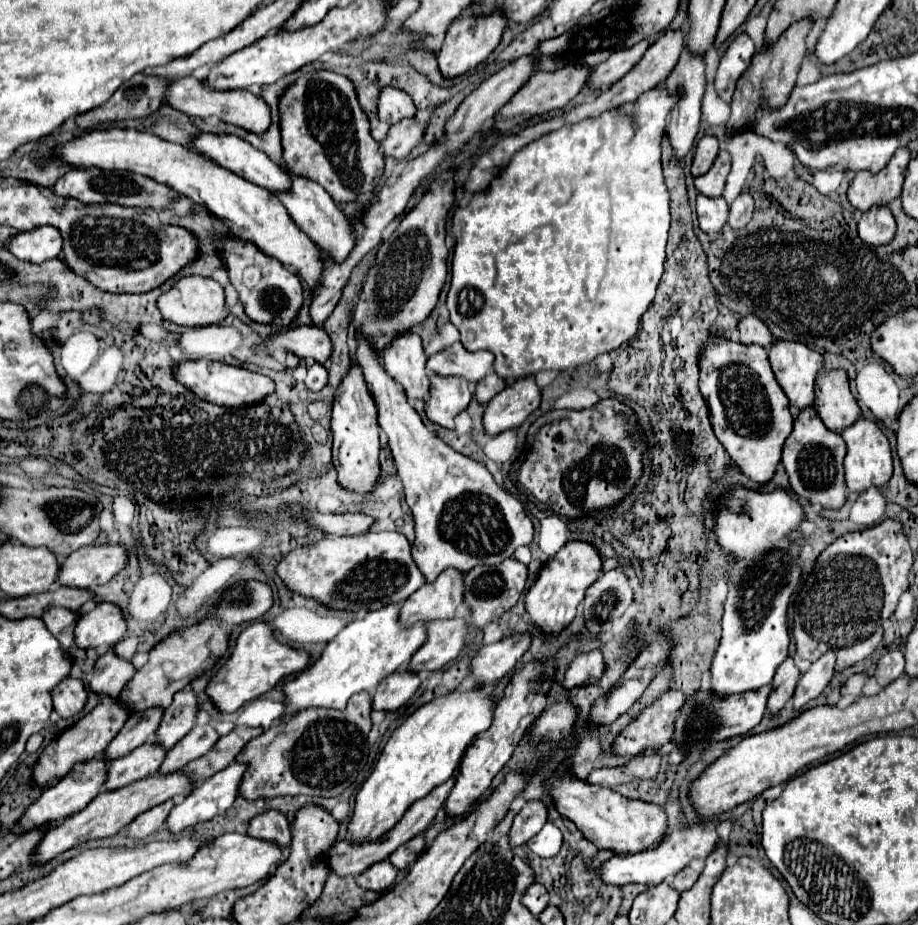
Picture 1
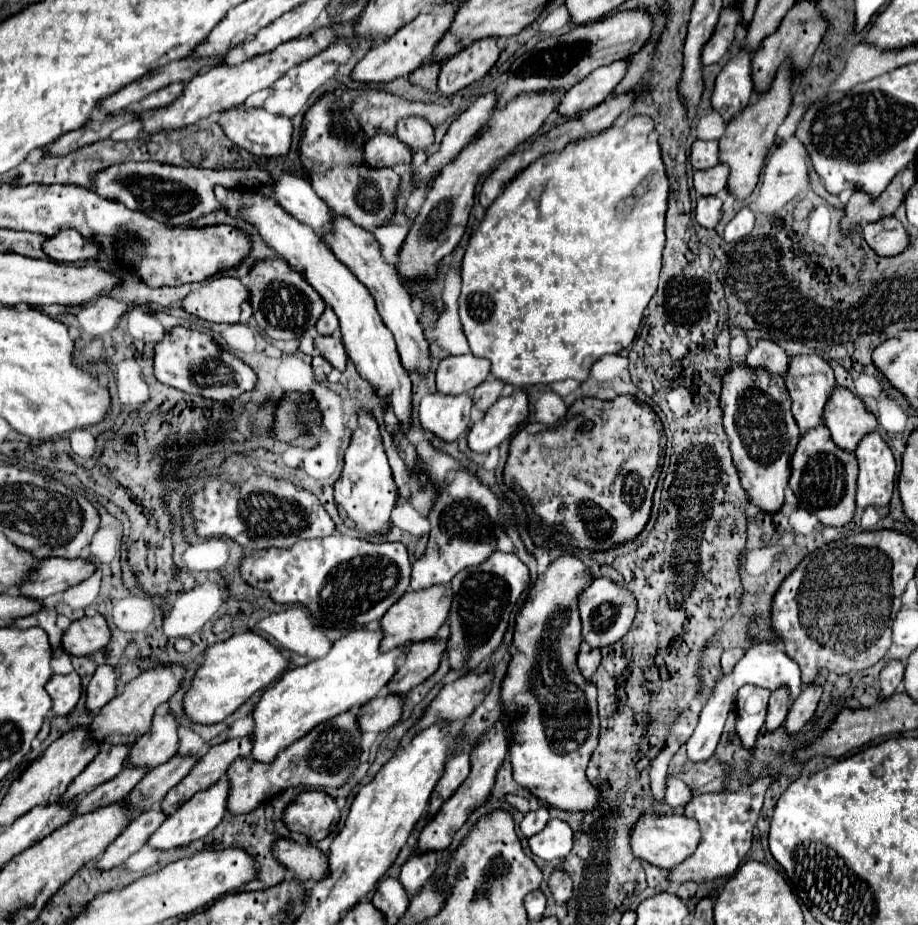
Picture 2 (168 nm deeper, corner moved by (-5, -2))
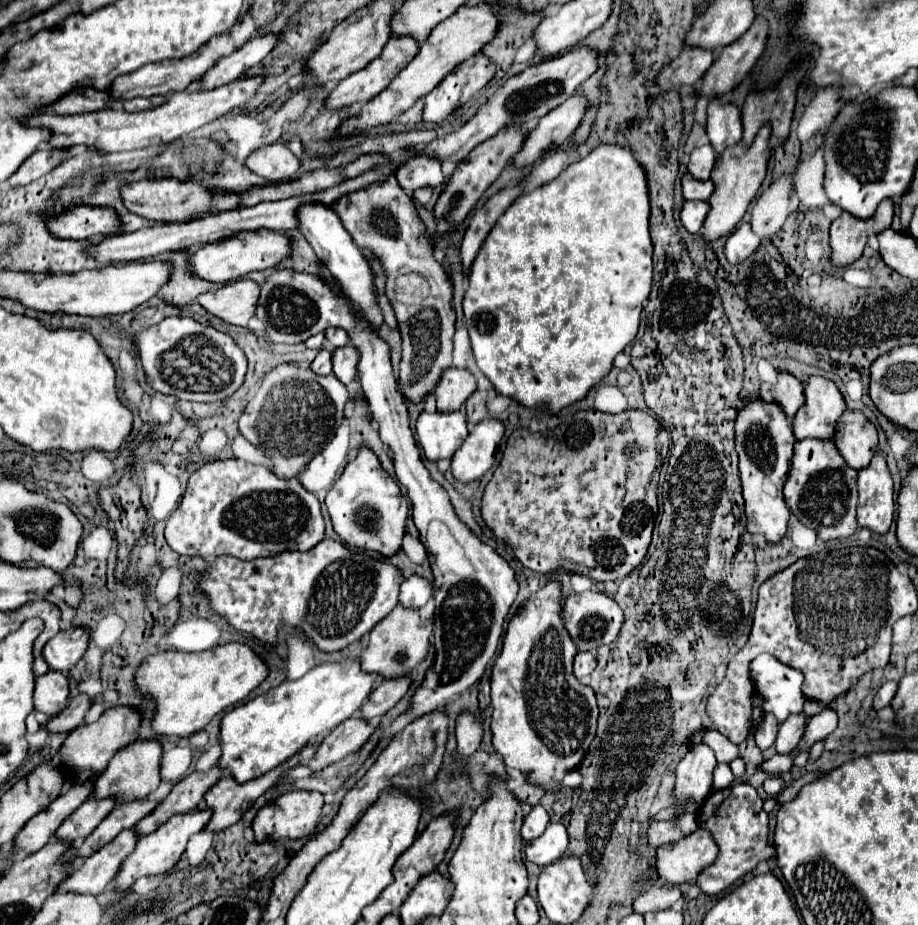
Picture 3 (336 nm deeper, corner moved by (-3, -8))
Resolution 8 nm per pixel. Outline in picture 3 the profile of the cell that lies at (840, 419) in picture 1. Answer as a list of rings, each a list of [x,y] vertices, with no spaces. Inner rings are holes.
[[[847,410],[843,412],[839,424],[837,424],[837,430],[835,430],[835,444],[841,452],[841,456],[845,458],[845,462],[855,468],[855,470],[861,470],[861,468],[867,468],[869,466],[869,460],[877,454],[877,428],[857,410]]]

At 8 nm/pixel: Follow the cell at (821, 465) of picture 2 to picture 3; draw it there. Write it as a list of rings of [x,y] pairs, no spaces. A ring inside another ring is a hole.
[[[799,440],[795,444],[793,464],[783,492],[787,492],[789,510],[801,524],[813,528],[819,540],[849,538],[857,530],[857,472],[845,464],[833,440]]]

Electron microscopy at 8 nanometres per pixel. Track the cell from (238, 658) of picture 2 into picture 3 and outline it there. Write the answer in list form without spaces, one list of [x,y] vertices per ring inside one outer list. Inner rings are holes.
[[[223,644],[203,652],[157,652],[147,656],[135,670],[135,688],[143,698],[155,702],[151,728],[159,736],[191,736],[227,706],[247,698],[269,670],[245,644]]]

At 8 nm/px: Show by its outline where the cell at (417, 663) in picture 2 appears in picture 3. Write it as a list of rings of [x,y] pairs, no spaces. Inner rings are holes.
[[[409,676],[379,682],[373,688],[373,692],[369,694],[369,700],[361,706],[361,710],[359,710],[361,718],[371,720],[371,718],[377,718],[377,716],[383,716],[385,712],[389,712],[405,696],[409,684],[411,684]]]

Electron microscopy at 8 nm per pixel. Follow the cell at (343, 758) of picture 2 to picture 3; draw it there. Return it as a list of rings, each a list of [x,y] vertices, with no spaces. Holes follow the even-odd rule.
[[[293,756],[289,762],[285,762],[283,766],[277,766],[275,770],[263,774],[261,778],[255,778],[255,780],[249,780],[245,784],[237,784],[233,780],[231,774],[223,774],[221,780],[209,788],[209,792],[203,796],[201,804],[197,806],[199,810],[205,810],[209,808],[213,814],[211,814],[211,820],[209,824],[205,826],[205,830],[209,832],[219,832],[219,830],[225,830],[229,826],[233,826],[247,808],[251,808],[251,804],[265,792],[269,790],[271,786],[277,784],[277,780],[281,778],[281,772],[283,768],[293,768],[297,764],[297,758]]]

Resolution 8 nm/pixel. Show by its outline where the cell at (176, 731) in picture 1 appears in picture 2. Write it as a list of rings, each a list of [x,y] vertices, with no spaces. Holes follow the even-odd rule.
[[[171,712],[157,714],[153,718],[153,726],[147,734],[143,734],[129,752],[129,764],[133,766],[147,766],[155,768],[167,762],[171,756],[177,754],[179,748],[179,734],[177,734],[177,718]]]

